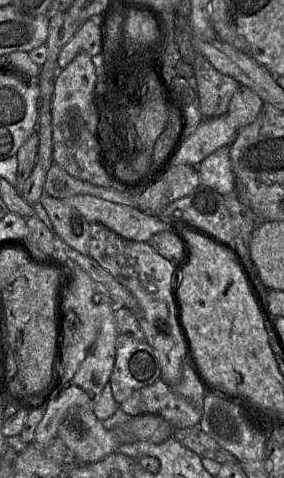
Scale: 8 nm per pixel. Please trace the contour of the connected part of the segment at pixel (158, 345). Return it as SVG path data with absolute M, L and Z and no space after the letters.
M91 223L89 256L107 270L117 282L129 290L138 302L137 321L145 334L145 341L153 348L160 363L160 378L170 387L180 382L185 361L185 345L176 316L174 283L177 266L156 253L147 242L127 240L99 223Z

